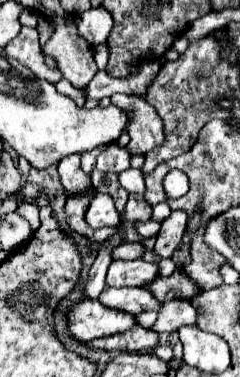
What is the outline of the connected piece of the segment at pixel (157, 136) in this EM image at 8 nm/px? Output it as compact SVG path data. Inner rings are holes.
M113 94L111 102L129 110L129 152L145 154L163 142L163 122L157 118L153 106L145 102L145 98L129 98L129 94Z

